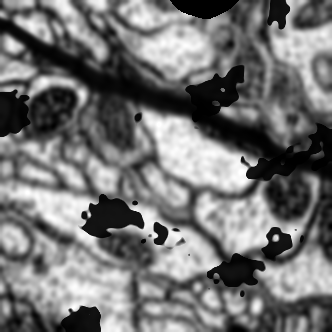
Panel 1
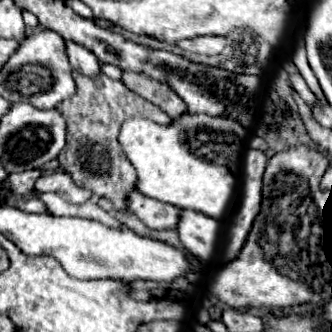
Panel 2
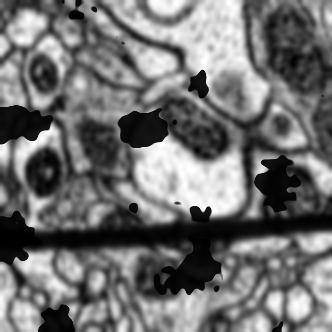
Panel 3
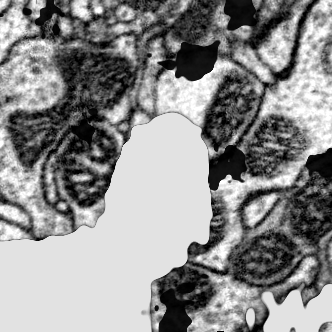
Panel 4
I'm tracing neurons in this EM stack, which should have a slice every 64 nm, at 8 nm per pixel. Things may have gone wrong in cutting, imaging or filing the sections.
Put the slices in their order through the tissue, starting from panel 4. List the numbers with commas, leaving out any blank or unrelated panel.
4, 3, 1, 2

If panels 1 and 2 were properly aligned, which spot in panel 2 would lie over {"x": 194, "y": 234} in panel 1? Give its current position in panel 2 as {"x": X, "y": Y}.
{"x": 176, "y": 246}

